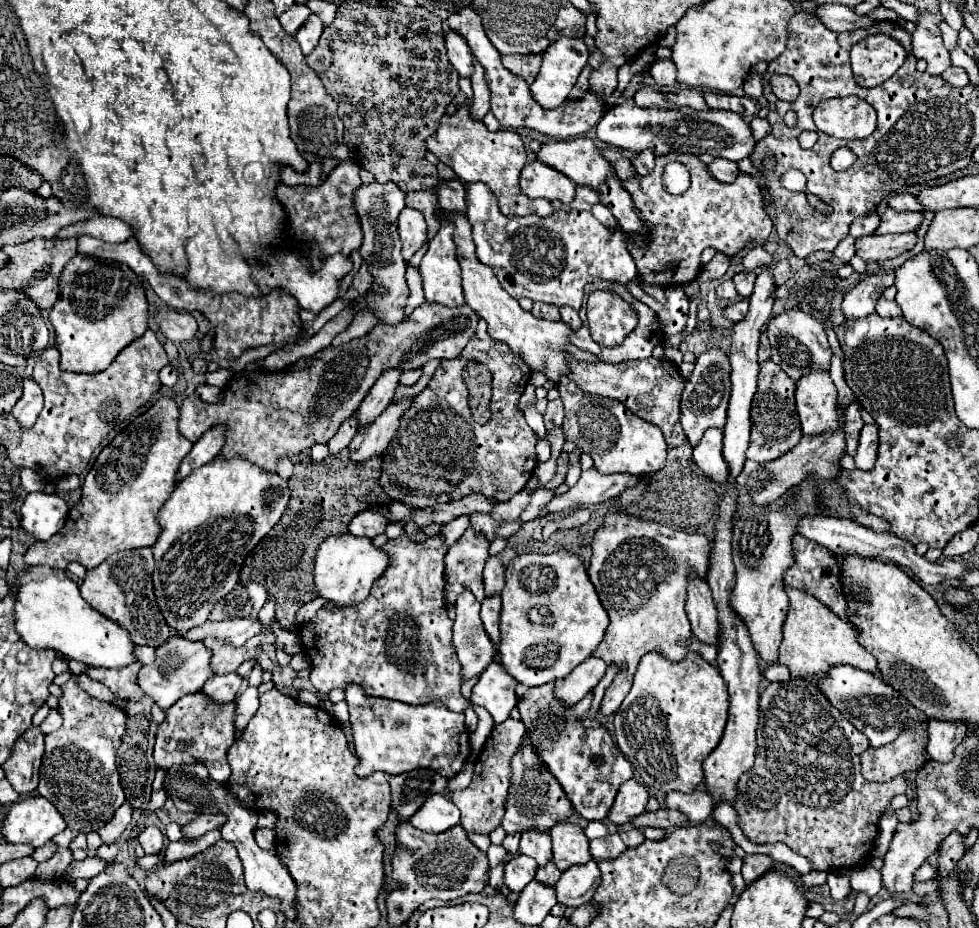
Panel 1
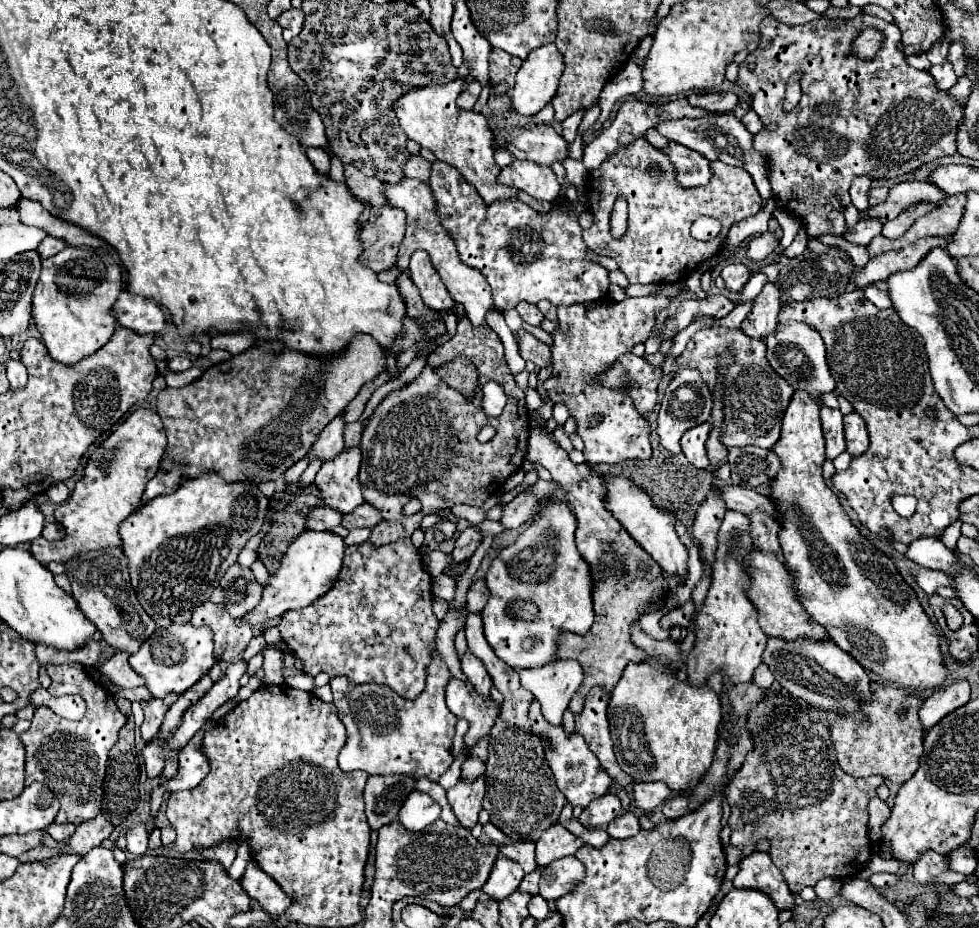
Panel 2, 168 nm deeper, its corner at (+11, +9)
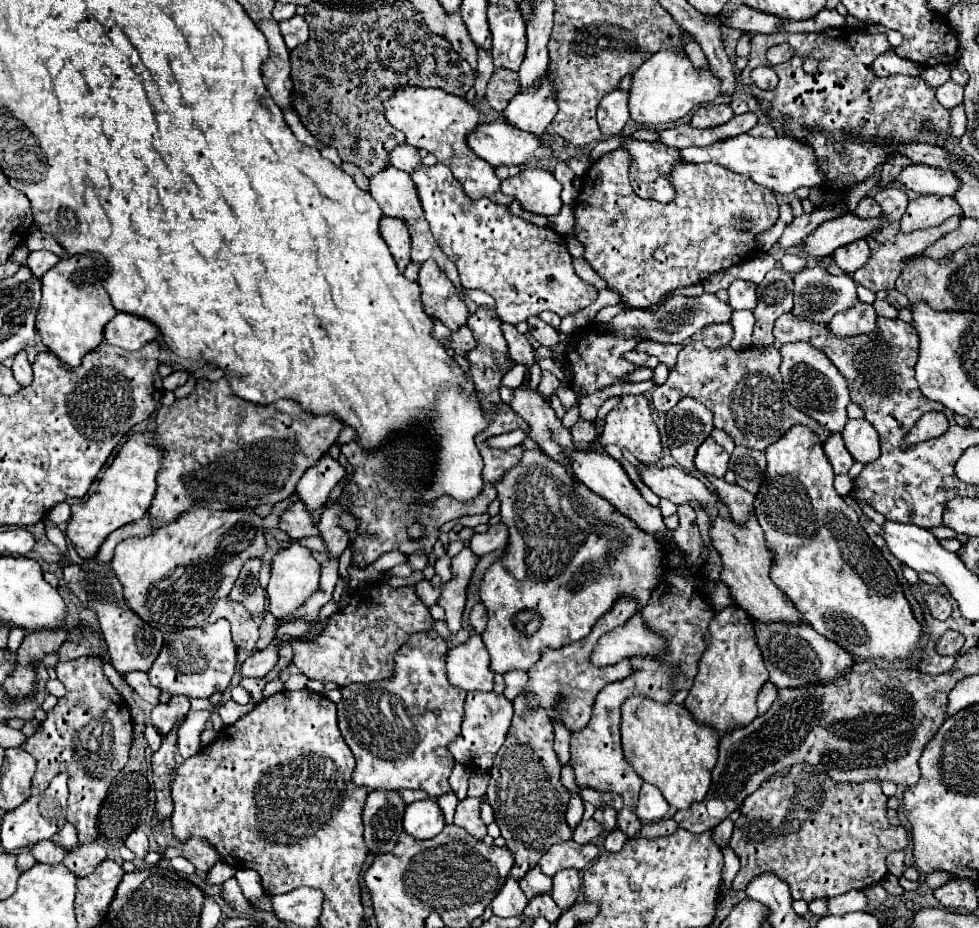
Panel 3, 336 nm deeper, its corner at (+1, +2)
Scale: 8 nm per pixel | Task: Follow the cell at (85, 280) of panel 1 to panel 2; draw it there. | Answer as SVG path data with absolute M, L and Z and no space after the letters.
M65 247L41 263L41 275L33 293L31 317L41 333L49 355L65 365L75 365L101 349L115 331L111 307L123 287L117 257L107 249Z

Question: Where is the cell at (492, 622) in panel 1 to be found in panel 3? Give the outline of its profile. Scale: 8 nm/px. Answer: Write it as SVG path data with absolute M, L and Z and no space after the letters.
M521 692L513 700L515 716L503 746L499 748L491 766L491 780L487 788L487 802L495 812L495 822L501 828L501 836L507 840L507 848L515 854L511 876L521 880L527 870L539 864L549 846L571 840L571 828L565 820L567 804L563 796L569 796L561 784L561 762L553 750L553 724L547 710L529 708L527 694Z

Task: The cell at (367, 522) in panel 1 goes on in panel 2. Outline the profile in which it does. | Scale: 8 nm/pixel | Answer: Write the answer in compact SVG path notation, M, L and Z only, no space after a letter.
M315 505L313 511L309 511L307 515L307 527L309 531L329 531L337 525L341 525L343 515L335 509L329 509L325 505Z

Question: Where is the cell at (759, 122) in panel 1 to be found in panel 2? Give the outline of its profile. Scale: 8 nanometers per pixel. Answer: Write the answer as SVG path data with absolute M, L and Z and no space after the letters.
M747 111L743 117L741 117L741 123L755 135L755 133L759 133L761 129L763 129L763 123L759 121L759 117L757 117L757 113L755 111Z

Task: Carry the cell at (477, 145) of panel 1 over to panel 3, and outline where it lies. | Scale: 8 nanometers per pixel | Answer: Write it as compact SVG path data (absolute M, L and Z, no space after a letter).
M399 88L393 98L385 102L385 114L391 126L401 130L407 136L407 142L415 148L425 148L431 152L437 162L451 168L453 176L463 184L469 198L479 200L483 196L491 196L495 202L501 202L499 196L493 196L499 192L501 180L495 174L495 168L481 160L467 144L467 136L479 128L481 112L469 104L465 98L447 94L439 88Z

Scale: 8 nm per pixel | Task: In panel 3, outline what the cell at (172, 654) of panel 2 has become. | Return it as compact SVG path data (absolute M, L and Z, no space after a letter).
M217 620L215 624L167 634L161 652L147 674L153 686L169 692L171 696L183 694L187 698L209 698L213 692L225 692L235 672L235 664L237 652L231 640L229 622Z

